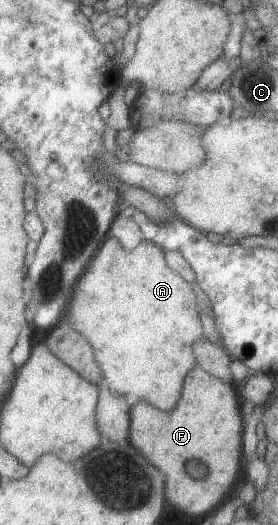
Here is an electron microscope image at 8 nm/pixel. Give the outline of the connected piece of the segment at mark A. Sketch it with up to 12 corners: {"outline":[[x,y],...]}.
{"outline":[[109,236],[67,320],[113,393],[169,411],[204,338],[195,293]]}

